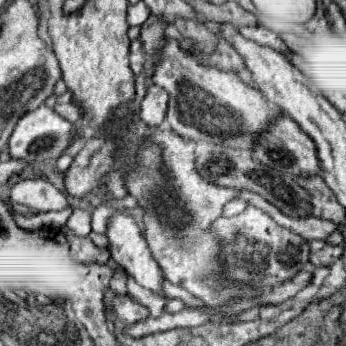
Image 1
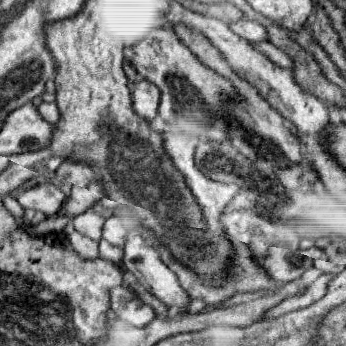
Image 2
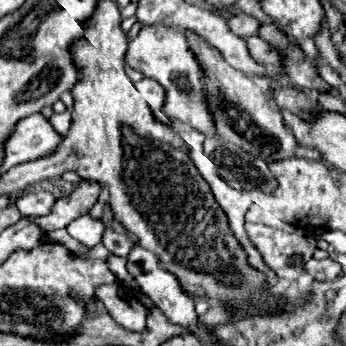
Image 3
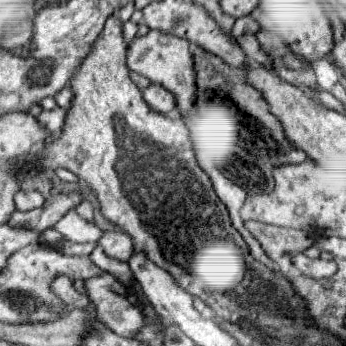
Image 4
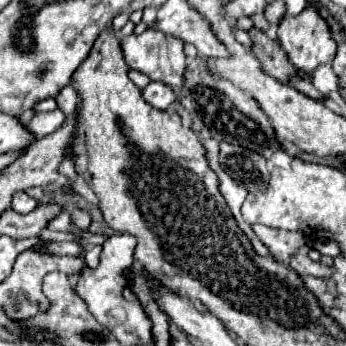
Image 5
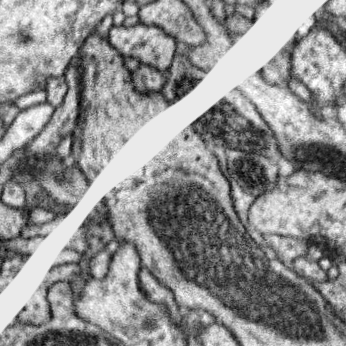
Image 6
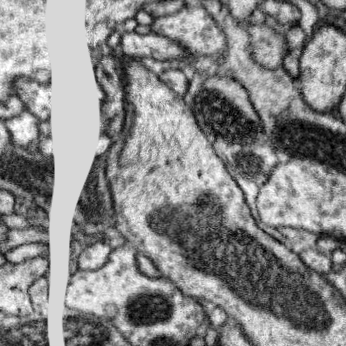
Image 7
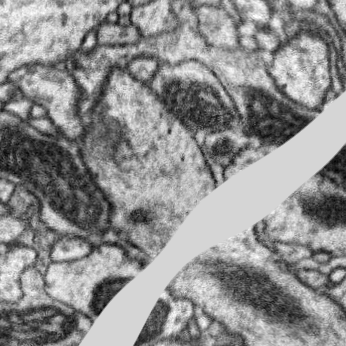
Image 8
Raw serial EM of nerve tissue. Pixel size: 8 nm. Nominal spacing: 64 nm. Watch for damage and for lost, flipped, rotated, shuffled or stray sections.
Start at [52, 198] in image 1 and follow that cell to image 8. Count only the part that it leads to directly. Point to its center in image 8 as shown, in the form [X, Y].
[2, 188]

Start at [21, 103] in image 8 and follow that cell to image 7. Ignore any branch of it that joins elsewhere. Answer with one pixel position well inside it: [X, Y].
[24, 129]

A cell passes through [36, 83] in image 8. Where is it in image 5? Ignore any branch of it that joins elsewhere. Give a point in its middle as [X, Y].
[67, 101]

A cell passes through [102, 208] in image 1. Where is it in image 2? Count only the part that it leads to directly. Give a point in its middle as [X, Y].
[114, 230]

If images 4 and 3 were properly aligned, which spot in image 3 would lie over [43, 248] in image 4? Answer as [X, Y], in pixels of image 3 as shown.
[49, 254]

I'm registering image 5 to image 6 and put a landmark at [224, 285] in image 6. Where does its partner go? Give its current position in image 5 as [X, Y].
[216, 278]

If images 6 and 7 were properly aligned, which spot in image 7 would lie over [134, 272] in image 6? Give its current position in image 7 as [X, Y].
[129, 263]

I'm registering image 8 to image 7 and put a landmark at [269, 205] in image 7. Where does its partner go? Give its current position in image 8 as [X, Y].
[271, 222]

